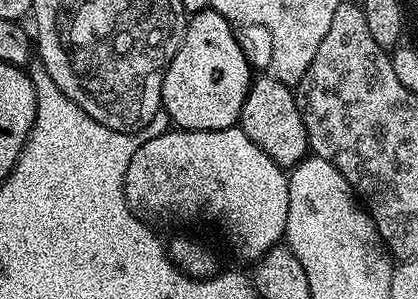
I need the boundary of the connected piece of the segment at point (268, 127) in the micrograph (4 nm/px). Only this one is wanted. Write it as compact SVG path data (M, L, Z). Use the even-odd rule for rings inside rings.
M271 77L253 78L248 96L242 105L239 128L271 157L279 167L291 169L309 154L310 148L306 137L306 125L302 125L302 113L298 113L298 105L293 88L287 83Z

